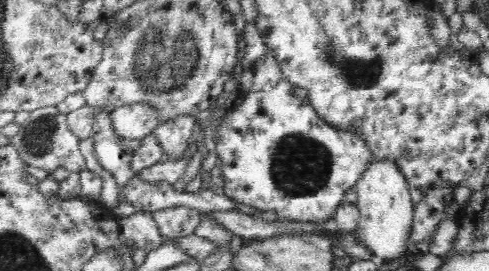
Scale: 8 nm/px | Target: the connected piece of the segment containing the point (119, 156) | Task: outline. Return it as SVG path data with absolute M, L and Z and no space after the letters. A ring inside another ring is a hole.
M101 111L94 115L93 129L89 137L93 140L98 163L113 175L118 187L129 183L129 179L135 175L129 166L134 152L113 132L110 112Z

